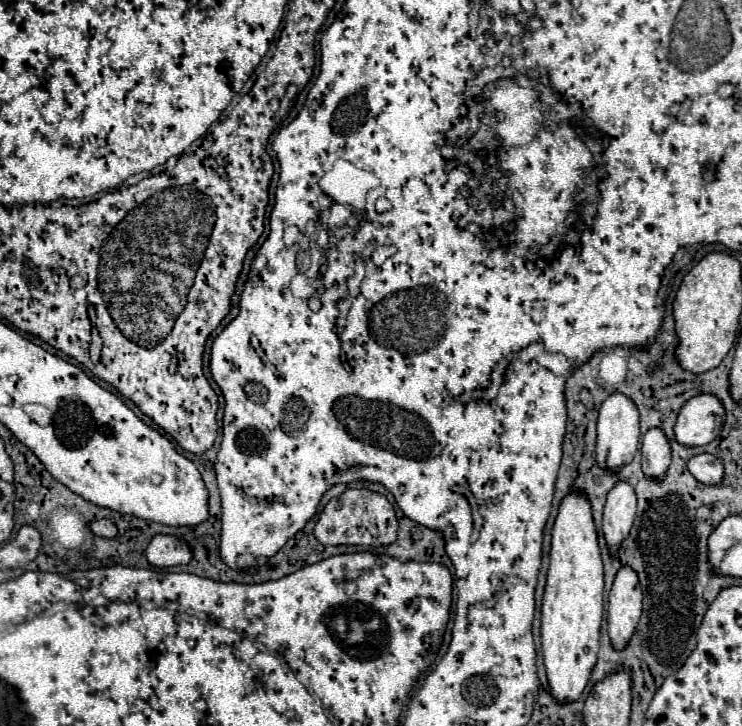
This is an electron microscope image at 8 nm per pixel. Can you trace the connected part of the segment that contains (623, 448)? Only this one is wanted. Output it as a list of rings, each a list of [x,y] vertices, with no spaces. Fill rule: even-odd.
[[[612,394],[608,396],[598,414],[598,444],[596,444],[596,460],[602,468],[616,470],[624,464],[628,464],[640,444],[640,430],[638,430],[638,408],[636,404],[624,396],[624,394]]]

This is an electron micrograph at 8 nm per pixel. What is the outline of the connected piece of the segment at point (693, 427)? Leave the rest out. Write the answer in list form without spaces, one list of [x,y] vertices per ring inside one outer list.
[[[702,392],[690,398],[674,426],[676,440],[684,446],[704,446],[716,440],[726,422],[726,410],[718,396],[710,392]]]

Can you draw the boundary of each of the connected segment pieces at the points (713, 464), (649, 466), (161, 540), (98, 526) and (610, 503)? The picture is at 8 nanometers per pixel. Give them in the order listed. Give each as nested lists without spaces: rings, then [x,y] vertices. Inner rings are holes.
[[[696,454],[688,460],[690,474],[704,484],[718,484],[724,476],[724,468],[714,454]]]
[[[650,428],[642,434],[642,470],[646,476],[662,478],[672,458],[670,442],[660,428]]]
[[[156,534],[145,551],[145,556],[152,566],[170,568],[178,564],[188,564],[188,556],[192,556],[190,546],[170,534]]]
[[[110,518],[92,520],[92,522],[88,524],[88,528],[90,528],[96,536],[102,536],[102,538],[114,538],[118,532],[116,524],[114,524]]]
[[[620,480],[608,492],[604,518],[602,518],[602,532],[612,554],[618,552],[618,544],[628,536],[632,522],[636,516],[636,492],[634,486]]]

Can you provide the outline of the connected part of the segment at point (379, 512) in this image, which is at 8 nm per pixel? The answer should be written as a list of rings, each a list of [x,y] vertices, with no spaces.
[[[348,488],[342,496],[332,498],[314,528],[314,536],[320,544],[362,544],[362,546],[382,546],[396,540],[398,520],[392,504],[384,494],[366,488]]]

